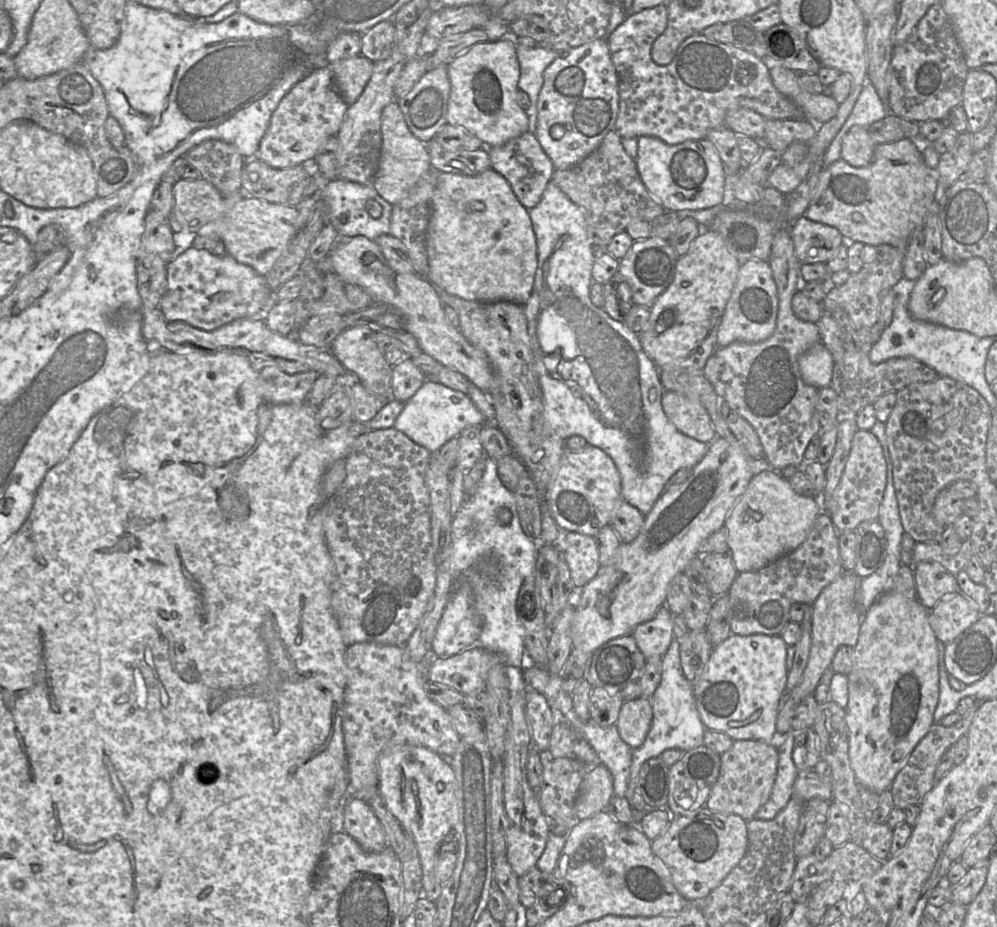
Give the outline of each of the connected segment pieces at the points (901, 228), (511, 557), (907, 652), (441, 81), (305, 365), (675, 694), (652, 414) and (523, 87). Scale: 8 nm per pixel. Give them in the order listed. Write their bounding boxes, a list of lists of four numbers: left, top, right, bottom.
[[803,138,938,247],[450,456,562,669],[846,591,939,794],[396,66,450,145],[142,307,349,378],[626,634,706,797],[524,181,708,516],[506,33,558,130]]

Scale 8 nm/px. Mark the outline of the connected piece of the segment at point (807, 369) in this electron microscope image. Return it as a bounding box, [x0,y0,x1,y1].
[798,342,833,389]

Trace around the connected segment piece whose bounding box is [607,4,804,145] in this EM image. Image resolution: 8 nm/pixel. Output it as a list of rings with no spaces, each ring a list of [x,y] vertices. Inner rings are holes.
[[[665,4],[630,13],[623,23],[607,38],[607,43],[619,83],[619,113],[615,131],[622,139],[641,136],[656,137],[668,145],[687,140],[702,140],[710,130],[725,126],[729,112],[748,108],[766,120],[804,120],[801,109],[774,86],[767,64],[755,55],[732,44],[725,44],[702,33],[687,37],[678,47],[673,60],[666,66],[657,65],[651,57],[654,41],[667,26],[668,10]]]

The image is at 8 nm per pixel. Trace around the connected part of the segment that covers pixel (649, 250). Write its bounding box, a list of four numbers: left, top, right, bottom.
[616,237,679,308]

